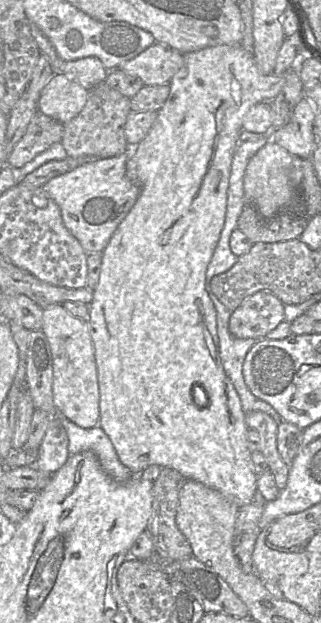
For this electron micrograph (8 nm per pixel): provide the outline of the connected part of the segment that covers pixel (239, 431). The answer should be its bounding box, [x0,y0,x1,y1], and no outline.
[88,44,286,508]

